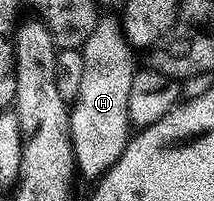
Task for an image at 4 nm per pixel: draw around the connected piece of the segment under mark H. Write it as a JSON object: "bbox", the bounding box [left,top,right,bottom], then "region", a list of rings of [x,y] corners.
{"bbox":[70,17,135,180],"region":[[[99,17],[92,36],[82,47],[84,76],[80,79],[80,92],[75,96],[70,112],[70,139],[74,161],[79,175],[97,180],[109,170],[124,152],[132,137],[128,116],[128,92],[132,92],[135,47],[131,46],[117,17]]]}

